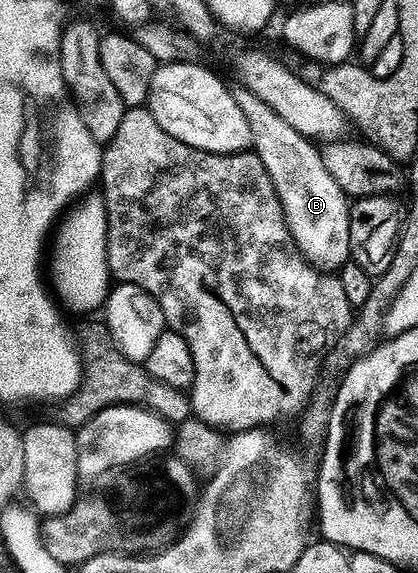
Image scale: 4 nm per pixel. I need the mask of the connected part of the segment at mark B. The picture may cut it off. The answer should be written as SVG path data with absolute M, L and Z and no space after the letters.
M238 88L235 93L239 109L251 128L252 152L263 163L271 176L284 209L289 233L304 257L322 272L334 272L350 260L350 211L349 198L339 187L338 181L327 171L320 148L310 139L295 131L285 119L275 114L249 89Z

